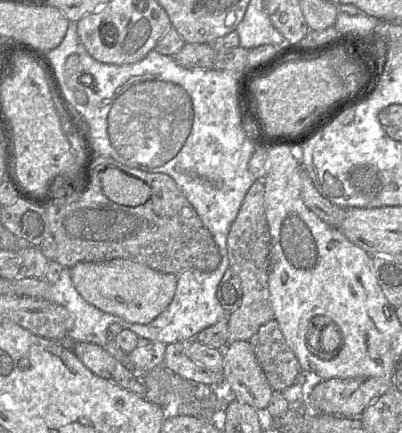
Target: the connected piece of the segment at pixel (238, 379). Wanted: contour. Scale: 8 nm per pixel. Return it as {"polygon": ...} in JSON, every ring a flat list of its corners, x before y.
{"polygon":[[235,341,223,350,223,376,236,399,258,411,265,411,274,390,256,359,250,341]]}

